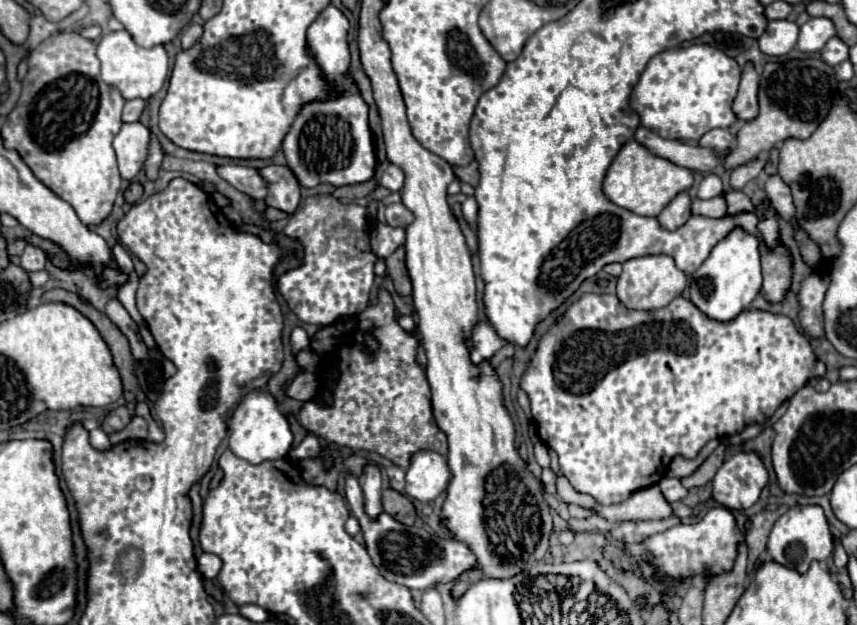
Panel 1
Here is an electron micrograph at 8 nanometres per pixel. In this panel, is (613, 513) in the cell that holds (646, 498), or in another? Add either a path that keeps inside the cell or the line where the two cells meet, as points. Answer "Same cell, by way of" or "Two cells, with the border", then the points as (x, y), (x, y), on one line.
Same cell, by way of (633, 510)

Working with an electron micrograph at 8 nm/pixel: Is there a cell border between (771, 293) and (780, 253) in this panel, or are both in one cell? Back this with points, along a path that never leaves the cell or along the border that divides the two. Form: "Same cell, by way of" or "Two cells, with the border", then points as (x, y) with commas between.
Same cell, by way of (775, 273)

